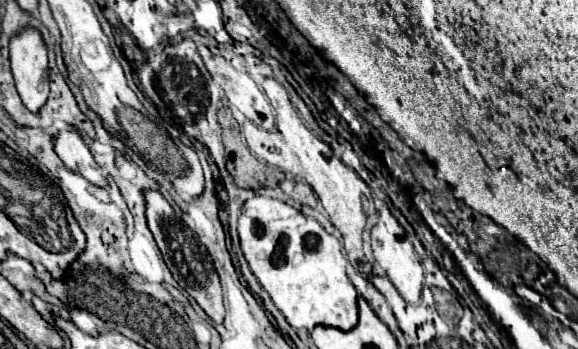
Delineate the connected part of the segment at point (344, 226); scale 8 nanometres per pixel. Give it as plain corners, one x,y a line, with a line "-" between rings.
272,76
264,78
262,88
274,108
274,116
276,116
276,124
272,130
264,130
258,126
252,126
250,120
244,120
240,124
240,134
244,134
244,140
250,148
250,152
258,158
264,160
268,166
280,168
284,172
290,172
294,176
304,178
312,190
316,192
316,196
320,198
322,206
326,208
332,224
340,230
342,238
344,238
344,248
348,254
348,260
354,264
356,270
368,270
370,262
364,256
362,250
362,230
364,230
364,198
370,198
370,188
368,184
356,174
354,168
346,166
328,144
324,144
320,138
316,138
300,120
300,116
296,114
288,92
284,90
284,86
280,82
276,82

